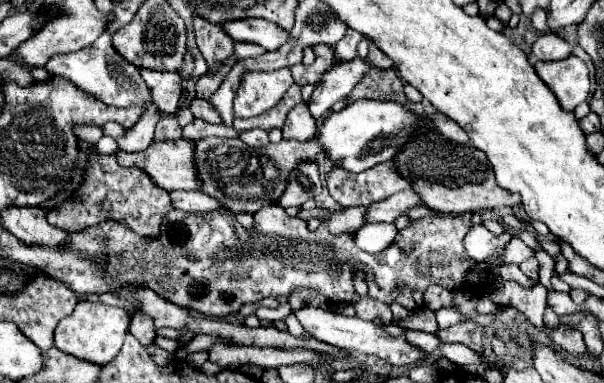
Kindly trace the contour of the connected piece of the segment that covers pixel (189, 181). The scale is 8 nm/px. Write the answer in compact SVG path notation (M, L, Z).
M180 138L180 140L162 140L162 142L152 142L144 152L128 153L124 150L118 150L116 154L118 164L126 168L139 168L143 170L152 181L160 188L166 188L167 191L175 190L200 190L202 184L196 178L196 168L194 168L194 144Z

